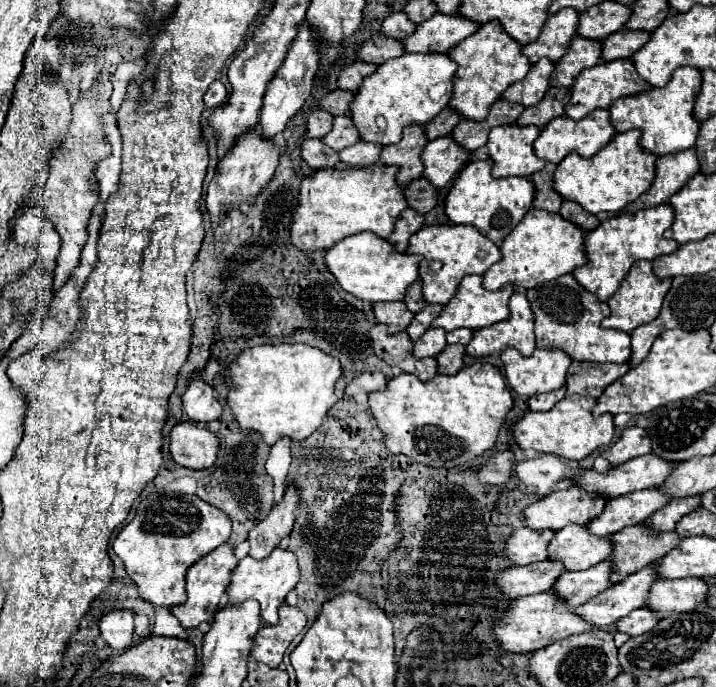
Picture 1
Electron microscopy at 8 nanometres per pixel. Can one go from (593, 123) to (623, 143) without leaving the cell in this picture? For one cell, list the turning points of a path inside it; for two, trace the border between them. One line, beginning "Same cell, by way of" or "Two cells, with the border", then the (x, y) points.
Two cells, with the border (557, 165), (572, 152), (577, 152), (584, 158), (592, 158), (606, 144), (609, 144), (617, 133)

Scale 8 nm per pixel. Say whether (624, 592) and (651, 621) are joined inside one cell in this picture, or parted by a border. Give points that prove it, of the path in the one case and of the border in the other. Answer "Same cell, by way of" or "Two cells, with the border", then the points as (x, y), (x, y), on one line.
Two cells, with the border (614, 628), (614, 626), (618, 623), (618, 620), (620, 620), (620, 618), (623, 618), (624, 616), (630, 614), (630, 612), (643, 608), (646, 605)

